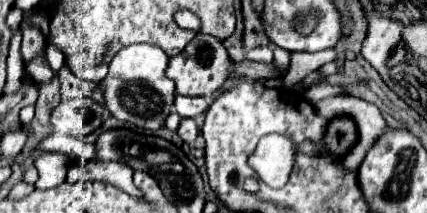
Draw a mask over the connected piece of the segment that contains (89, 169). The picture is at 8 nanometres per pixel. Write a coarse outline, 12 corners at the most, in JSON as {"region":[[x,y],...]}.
{"region":[[120,162],[72,164],[68,182],[108,182],[142,196]]}

